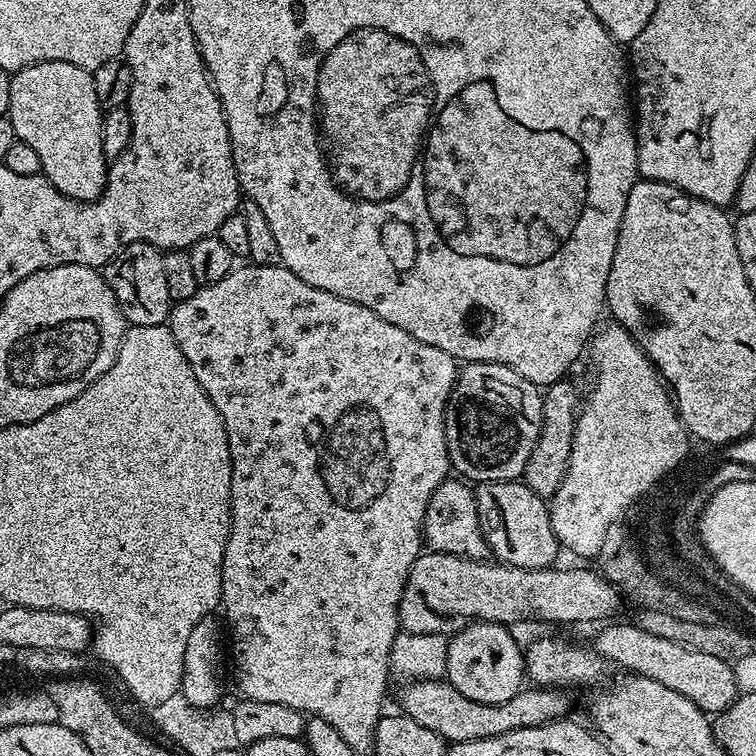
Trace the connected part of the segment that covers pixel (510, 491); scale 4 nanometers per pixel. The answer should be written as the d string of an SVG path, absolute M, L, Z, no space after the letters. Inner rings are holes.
M484 482L475 489L476 505L491 555L497 561L513 568L551 568L557 563L556 555L562 552L552 529L552 514L545 497L534 494L522 482Z

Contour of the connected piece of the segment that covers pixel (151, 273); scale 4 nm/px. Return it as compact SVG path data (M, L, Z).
M136 240L132 244L125 244L120 251L104 265L102 275L104 281L114 290L114 298L120 303L120 312L125 321L131 326L158 326L165 323L168 313L172 311L174 301L170 298L170 290L166 290L166 274L162 267L164 252L148 244L144 240Z

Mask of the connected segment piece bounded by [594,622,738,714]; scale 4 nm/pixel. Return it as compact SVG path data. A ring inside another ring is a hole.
M616 622L605 623L601 627L605 628L596 636L594 652L597 657L605 661L613 660L614 663L629 668L629 673L662 682L662 686L670 690L678 690L678 694L690 698L690 702L697 704L705 714L722 713L736 701L736 673L729 661L719 660L711 654L696 652L676 641L656 637L632 622L612 623Z

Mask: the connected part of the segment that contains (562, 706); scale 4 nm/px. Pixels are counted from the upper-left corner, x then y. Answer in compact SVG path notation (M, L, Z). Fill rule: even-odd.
M412 680L400 692L403 715L414 718L418 726L434 730L446 742L461 744L467 740L481 740L491 736L501 736L519 728L533 728L551 724L569 715L568 707L572 700L560 686L528 686L514 698L499 702L471 700L461 694L454 685L439 680Z

